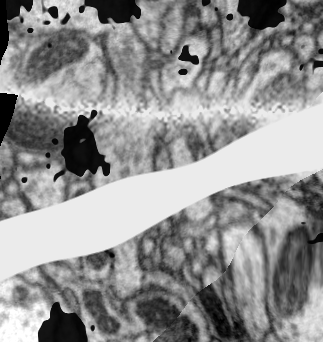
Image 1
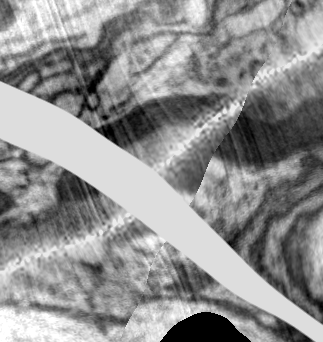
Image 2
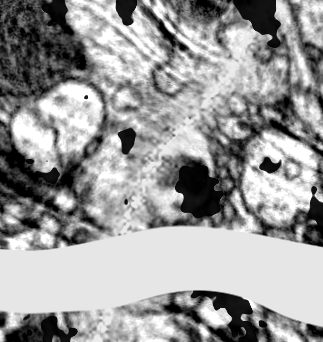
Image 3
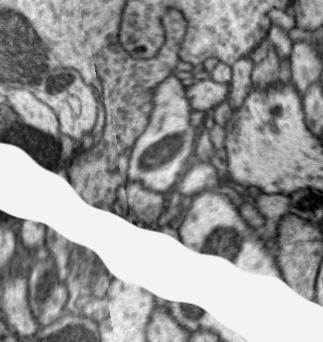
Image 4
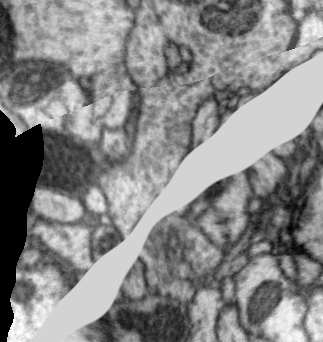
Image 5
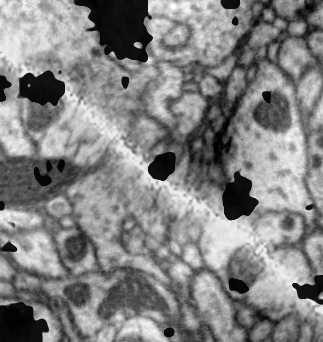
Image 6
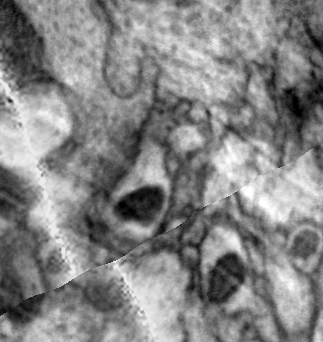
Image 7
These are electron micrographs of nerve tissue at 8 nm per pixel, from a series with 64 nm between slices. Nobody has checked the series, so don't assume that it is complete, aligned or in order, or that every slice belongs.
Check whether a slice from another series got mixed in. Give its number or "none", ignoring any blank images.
2

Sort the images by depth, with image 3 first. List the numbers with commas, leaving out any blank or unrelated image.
3, 7, 4, 5, 6, 1

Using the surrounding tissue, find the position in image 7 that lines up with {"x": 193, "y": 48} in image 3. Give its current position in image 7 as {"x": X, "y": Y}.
{"x": 137, "y": 22}

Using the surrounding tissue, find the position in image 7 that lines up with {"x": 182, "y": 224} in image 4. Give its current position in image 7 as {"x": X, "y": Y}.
{"x": 202, "y": 242}

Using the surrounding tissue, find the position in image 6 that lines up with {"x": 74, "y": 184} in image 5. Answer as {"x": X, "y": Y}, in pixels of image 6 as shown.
{"x": 33, "y": 198}

